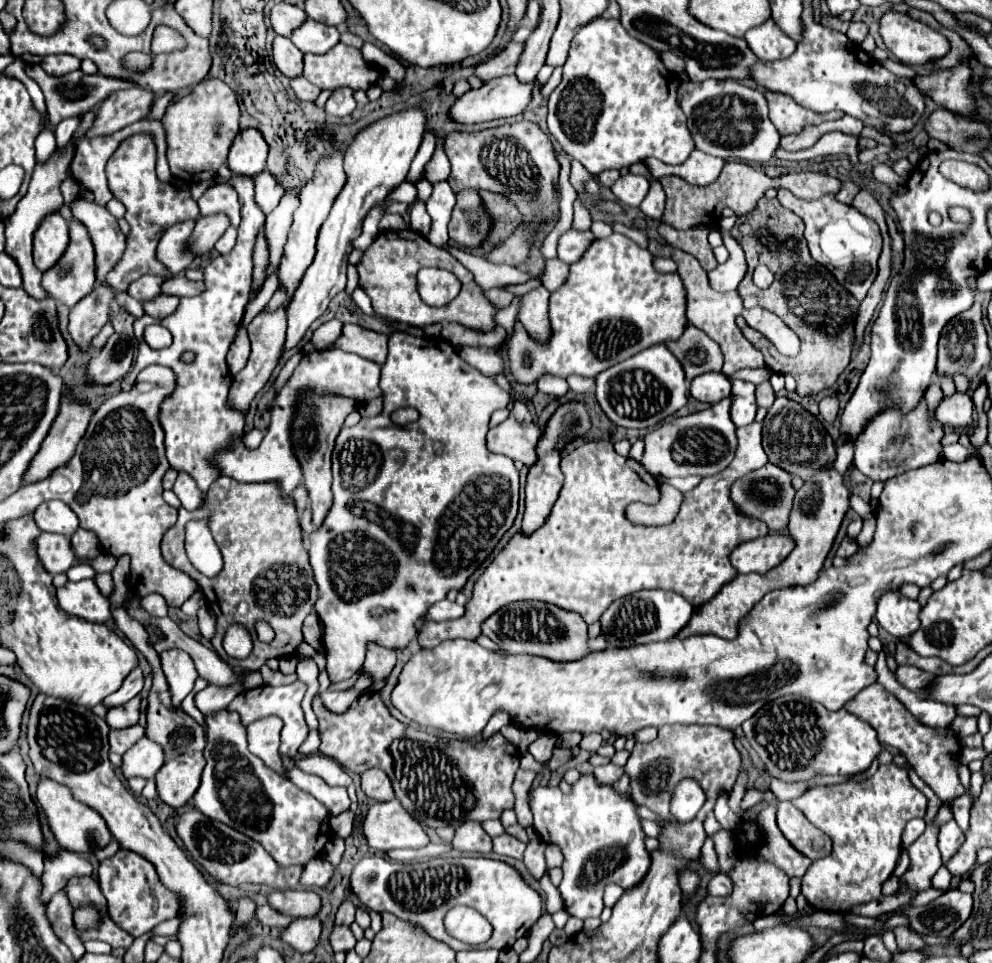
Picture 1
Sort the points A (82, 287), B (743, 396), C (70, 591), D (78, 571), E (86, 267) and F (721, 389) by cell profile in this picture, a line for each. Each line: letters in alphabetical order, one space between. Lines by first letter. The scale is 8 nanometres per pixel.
A E
B
C
D
F

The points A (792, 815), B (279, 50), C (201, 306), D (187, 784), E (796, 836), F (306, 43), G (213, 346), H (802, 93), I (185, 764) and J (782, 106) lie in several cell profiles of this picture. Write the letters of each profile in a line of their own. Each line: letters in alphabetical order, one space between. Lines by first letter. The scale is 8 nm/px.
A E
B
C G
D I
F
H
J

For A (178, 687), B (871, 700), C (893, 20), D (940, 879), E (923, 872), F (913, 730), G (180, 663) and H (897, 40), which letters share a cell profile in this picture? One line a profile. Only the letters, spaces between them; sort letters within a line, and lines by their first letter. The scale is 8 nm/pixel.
A G
B F
C H
D
E

